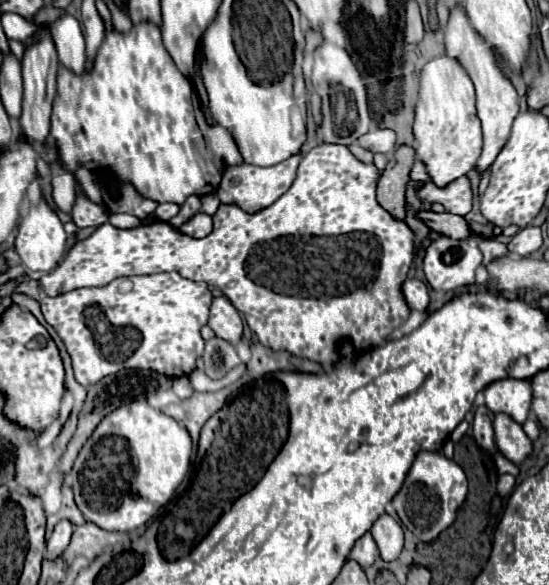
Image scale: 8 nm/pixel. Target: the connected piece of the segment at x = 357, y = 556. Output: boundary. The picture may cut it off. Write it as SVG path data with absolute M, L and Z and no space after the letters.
M367 532L365 536L361 536L355 542L353 550L349 552L349 560L355 560L361 568L367 568L367 566L371 566L375 562L375 558L377 558L377 546L375 546L371 534Z

